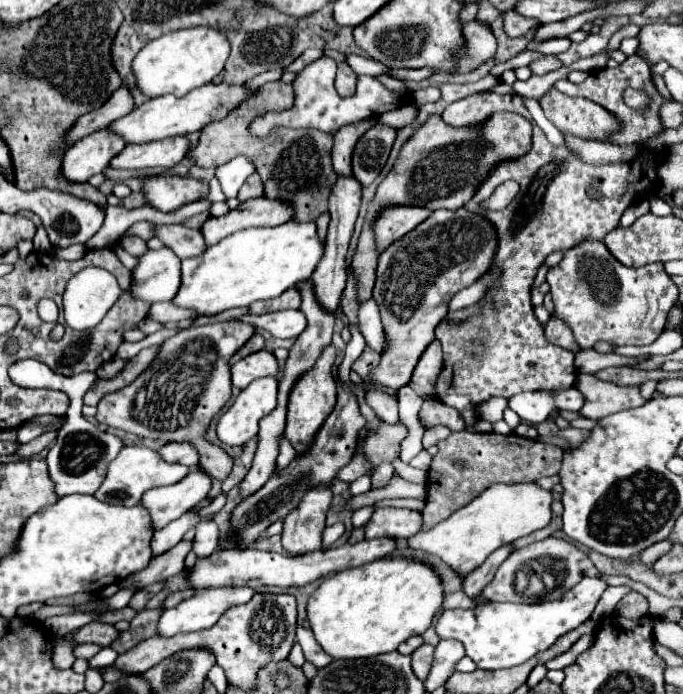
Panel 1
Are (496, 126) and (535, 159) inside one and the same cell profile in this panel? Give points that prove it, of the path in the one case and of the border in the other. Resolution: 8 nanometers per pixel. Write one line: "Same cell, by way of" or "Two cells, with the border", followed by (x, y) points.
Two cells, with the border (533, 132), (532, 145), (530, 146), (529, 152), (526, 155), (523, 155), (520, 159), (506, 160)

